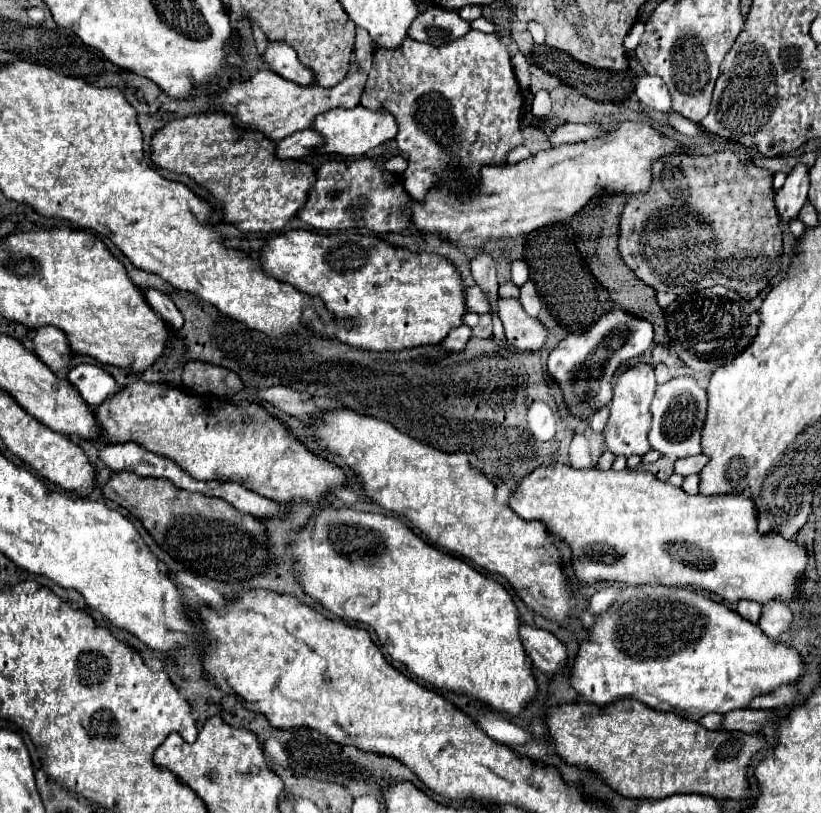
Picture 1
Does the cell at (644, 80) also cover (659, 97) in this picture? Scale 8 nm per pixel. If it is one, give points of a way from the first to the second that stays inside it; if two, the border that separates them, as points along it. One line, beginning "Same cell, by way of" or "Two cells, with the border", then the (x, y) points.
Same cell, by way of (651, 91)

